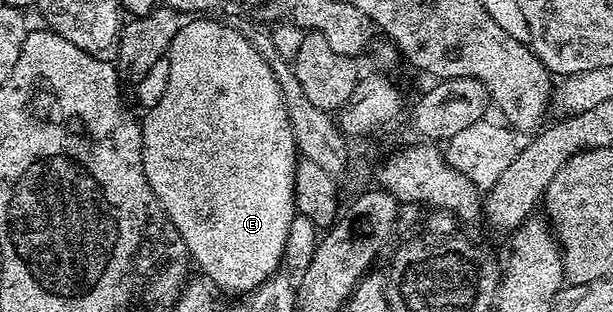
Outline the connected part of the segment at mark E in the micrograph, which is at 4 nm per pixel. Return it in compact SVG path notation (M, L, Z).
M196 16L185 21L180 27L178 36L170 44L166 55L168 79L164 82L164 91L160 99L152 106L152 111L142 118L142 168L146 172L146 180L150 188L154 188L154 196L162 204L166 216L178 228L178 236L188 249L188 257L193 263L200 265L199 273L212 283L217 291L225 290L228 294L251 295L252 291L281 269L286 248L286 236L290 232L290 224L295 220L296 189L294 188L294 172L298 161L298 151L294 132L291 130L290 116L287 115L286 104L279 88L279 82L271 71L270 64L255 50L254 44L241 34L235 25L227 26L224 22L215 22L212 16Z

